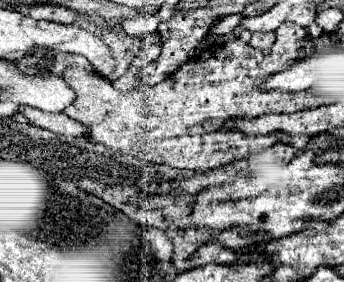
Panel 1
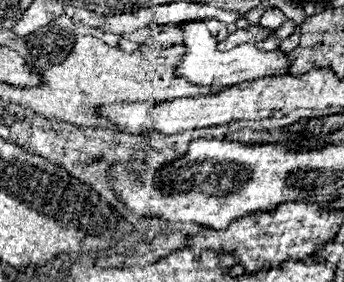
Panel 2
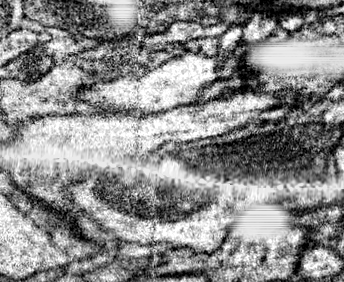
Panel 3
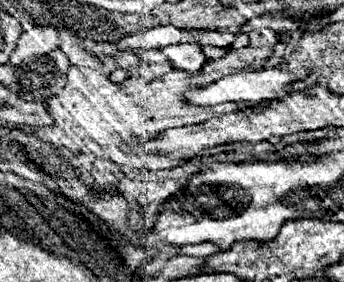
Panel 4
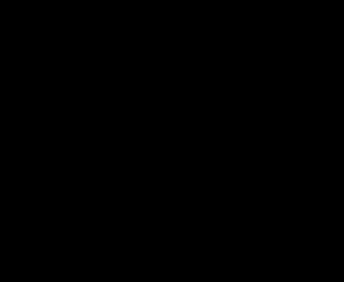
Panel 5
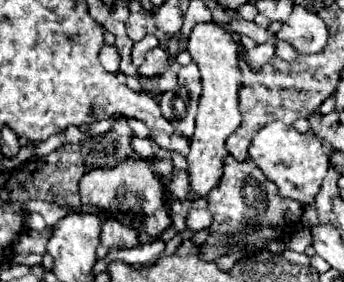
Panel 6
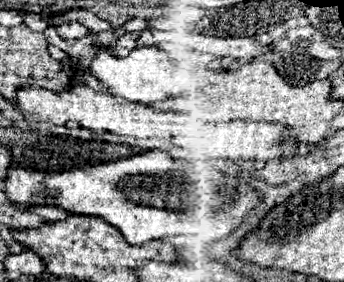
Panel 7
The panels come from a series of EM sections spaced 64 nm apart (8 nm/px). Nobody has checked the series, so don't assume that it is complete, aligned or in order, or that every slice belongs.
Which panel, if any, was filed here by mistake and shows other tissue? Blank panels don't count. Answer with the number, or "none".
6

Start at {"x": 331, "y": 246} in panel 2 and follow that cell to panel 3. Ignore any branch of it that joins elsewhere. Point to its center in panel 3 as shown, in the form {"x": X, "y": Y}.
{"x": 315, "y": 263}

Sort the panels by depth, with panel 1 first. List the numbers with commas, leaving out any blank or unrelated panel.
1, 4, 2, 7, 3

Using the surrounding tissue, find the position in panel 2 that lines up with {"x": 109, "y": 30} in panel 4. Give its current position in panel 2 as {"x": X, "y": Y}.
{"x": 121, "y": 2}

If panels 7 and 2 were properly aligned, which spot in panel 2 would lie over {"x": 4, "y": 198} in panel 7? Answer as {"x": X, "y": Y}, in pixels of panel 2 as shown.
{"x": 342, "y": 184}

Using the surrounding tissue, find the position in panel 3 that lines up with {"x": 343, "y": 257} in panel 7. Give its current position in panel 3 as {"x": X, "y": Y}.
{"x": 9, "y": 260}

